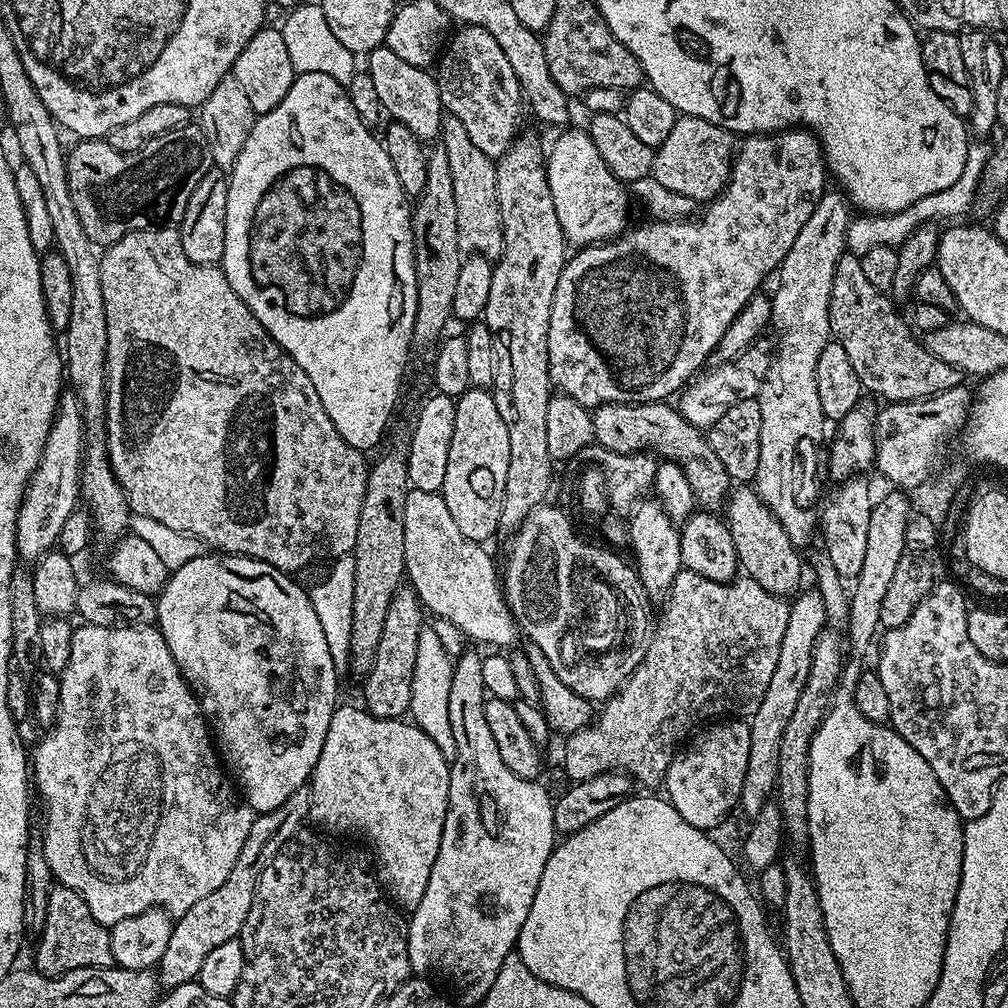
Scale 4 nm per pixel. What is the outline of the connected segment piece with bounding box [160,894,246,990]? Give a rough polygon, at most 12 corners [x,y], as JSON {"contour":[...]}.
{"contour":[[212,895],[173,923],[160,963],[171,990],[193,983],[216,946],[235,939],[244,912],[212,912]]}

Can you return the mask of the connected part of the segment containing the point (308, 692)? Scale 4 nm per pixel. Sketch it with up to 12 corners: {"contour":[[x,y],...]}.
{"contour":[[249,556],[175,569],[155,623],[253,813],[307,785],[338,665]]}

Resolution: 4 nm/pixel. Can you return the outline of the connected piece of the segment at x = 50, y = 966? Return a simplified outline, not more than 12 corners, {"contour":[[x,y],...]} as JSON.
{"contour":[[74,889],[48,891],[35,971],[111,968],[111,931]]}

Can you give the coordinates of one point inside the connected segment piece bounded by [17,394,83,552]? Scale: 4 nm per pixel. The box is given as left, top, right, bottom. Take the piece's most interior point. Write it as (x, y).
(49, 502)

